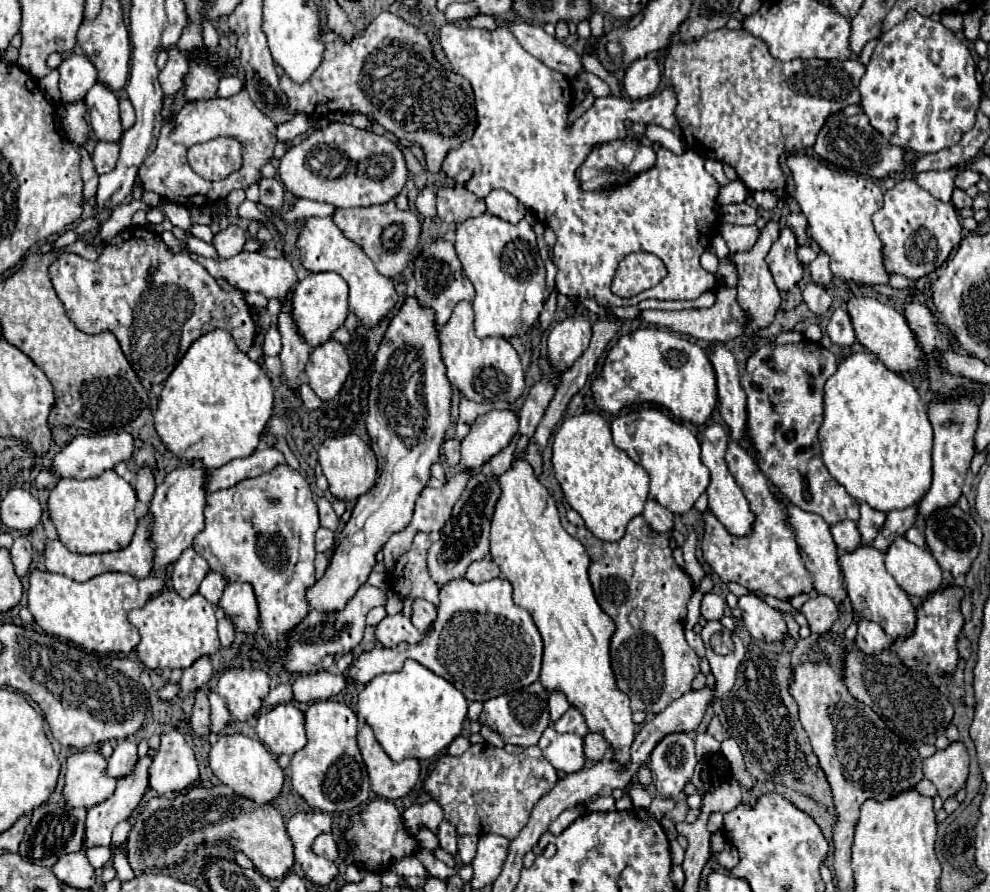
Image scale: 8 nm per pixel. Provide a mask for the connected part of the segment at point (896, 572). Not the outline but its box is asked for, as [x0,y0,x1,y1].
[885,538,943,598]

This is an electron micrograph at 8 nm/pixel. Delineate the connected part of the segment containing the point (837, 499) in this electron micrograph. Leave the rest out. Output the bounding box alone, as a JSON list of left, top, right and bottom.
[741,342,859,526]

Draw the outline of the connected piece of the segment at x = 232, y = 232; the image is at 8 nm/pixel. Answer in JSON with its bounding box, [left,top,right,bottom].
[213,224,247,258]

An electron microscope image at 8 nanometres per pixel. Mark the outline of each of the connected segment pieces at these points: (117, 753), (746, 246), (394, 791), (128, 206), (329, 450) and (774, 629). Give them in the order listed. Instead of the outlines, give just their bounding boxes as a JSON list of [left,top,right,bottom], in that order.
[[107,740,137,778],[721,224,759,252],[357,724,419,800],[99,200,151,244],[319,434,377,500],[739,594,789,642]]

